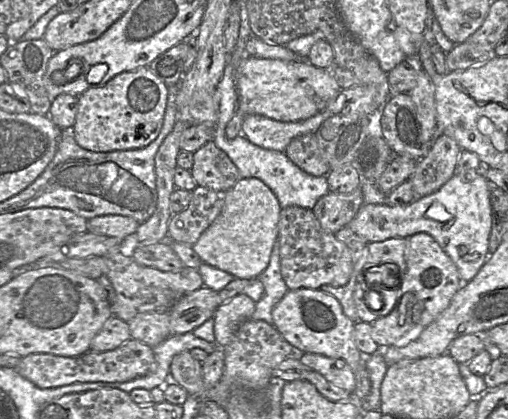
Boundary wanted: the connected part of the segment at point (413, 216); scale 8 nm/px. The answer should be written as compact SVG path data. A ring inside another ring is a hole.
M480 162L478 169L455 173L438 190L407 205L362 204L347 226L366 243L428 233L454 262L461 281L469 282L490 255L490 183L481 173Z

